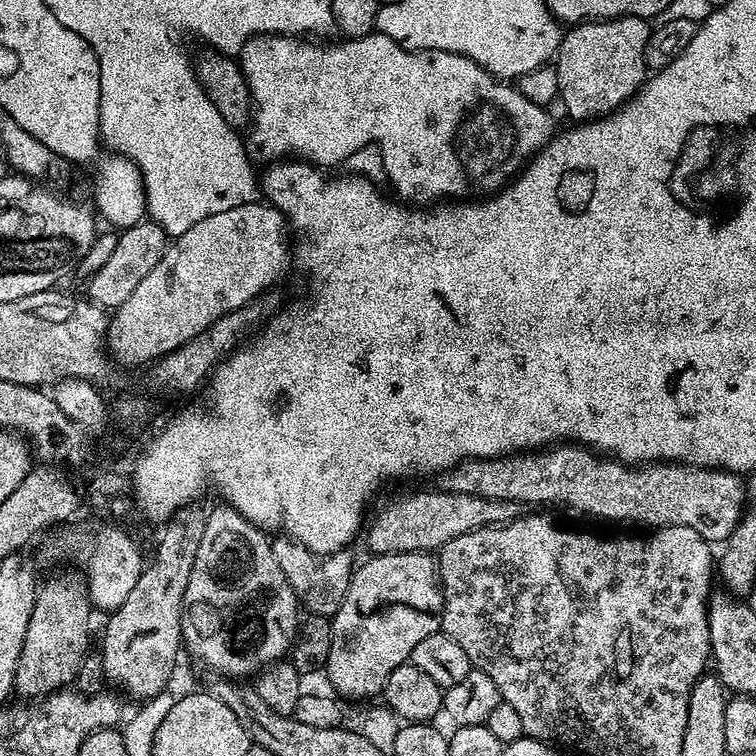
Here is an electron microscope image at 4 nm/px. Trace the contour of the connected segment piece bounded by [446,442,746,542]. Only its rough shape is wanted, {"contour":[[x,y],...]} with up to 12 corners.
{"contour":[[575,442],[465,459],[447,487],[690,526],[724,542],[735,472],[609,458]]}

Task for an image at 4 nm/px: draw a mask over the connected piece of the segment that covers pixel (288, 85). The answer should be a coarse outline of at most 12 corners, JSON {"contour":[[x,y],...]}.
{"contour":[[375,30],[253,36],[257,161],[378,144],[412,206],[499,192],[549,109]]}

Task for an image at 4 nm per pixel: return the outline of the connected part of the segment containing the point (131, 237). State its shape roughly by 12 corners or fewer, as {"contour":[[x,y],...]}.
{"contour":[[151,218],[123,229],[86,280],[87,299],[115,310],[158,266],[170,237]]}

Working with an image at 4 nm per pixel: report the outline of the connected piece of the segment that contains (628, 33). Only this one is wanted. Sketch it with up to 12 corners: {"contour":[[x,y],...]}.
{"contour":[[647,19],[573,24],[554,67],[573,121],[599,120],[650,72]]}

